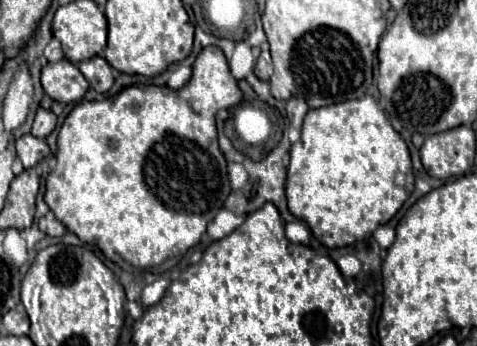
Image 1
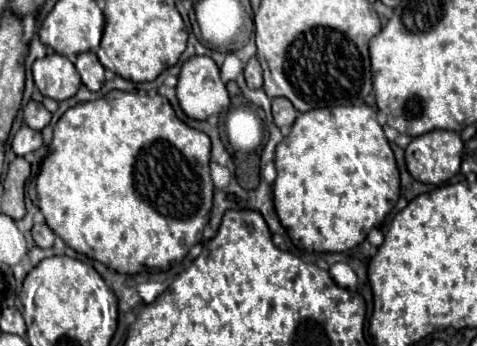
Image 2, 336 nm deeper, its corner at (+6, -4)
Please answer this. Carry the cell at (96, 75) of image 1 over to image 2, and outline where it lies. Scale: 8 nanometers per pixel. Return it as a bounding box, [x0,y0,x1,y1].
[75,52,105,92]

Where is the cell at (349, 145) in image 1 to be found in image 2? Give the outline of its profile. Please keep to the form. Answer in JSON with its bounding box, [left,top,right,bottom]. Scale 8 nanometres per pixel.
[273,104,399,252]

